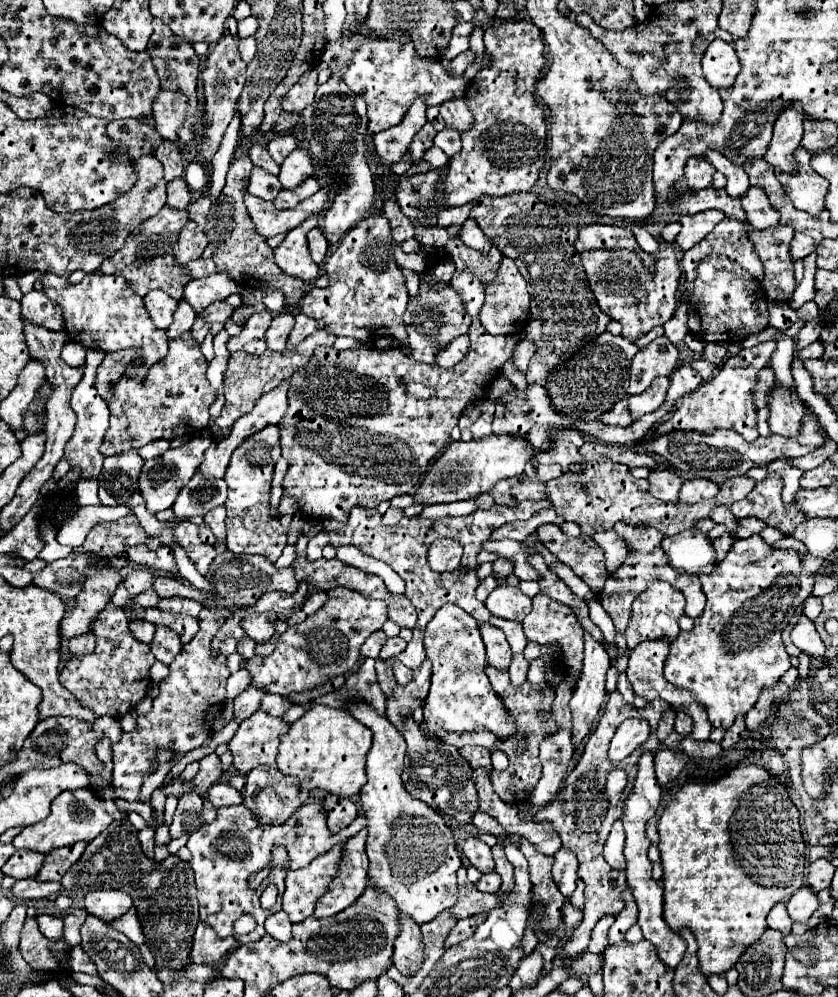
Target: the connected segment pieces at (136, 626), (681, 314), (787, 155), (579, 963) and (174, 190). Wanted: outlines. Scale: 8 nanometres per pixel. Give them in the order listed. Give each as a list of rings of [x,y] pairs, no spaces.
[[[135,619],[129,623],[129,629],[133,633],[135,639],[139,641],[145,641],[145,643],[151,643],[153,635],[155,635],[155,625],[149,623],[149,621],[143,621],[143,619]]]
[[[679,303],[675,315],[671,317],[669,323],[663,325],[663,329],[665,329],[665,337],[675,345],[685,339],[685,335],[689,333],[689,329],[687,329],[687,305],[685,303]]]
[[[789,105],[775,121],[773,139],[765,153],[765,161],[783,173],[797,173],[795,151],[803,139],[803,109],[801,105]]]
[[[583,953],[575,959],[569,959],[569,969],[577,977],[589,977],[591,973],[601,971],[601,957],[595,953]]]
[[[173,179],[167,183],[167,205],[173,209],[187,209],[191,203],[191,191],[185,179]]]

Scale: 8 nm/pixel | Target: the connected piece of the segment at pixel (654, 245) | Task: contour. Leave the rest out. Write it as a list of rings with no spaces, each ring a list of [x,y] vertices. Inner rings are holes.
[[[645,229],[635,231],[635,237],[637,237],[637,243],[639,243],[647,253],[651,253],[651,255],[657,255],[657,253],[659,253],[659,241],[657,241],[649,231],[645,231]]]

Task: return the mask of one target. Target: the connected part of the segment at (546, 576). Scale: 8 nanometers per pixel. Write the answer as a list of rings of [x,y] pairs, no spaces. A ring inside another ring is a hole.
[[[549,569],[541,575],[541,579],[539,579],[537,583],[539,583],[539,587],[541,587],[541,593],[545,593],[547,597],[551,597],[551,599],[555,599],[555,601],[561,601],[561,603],[565,603],[567,607],[571,607],[571,611],[577,615],[581,627],[583,627],[585,631],[589,631],[597,641],[605,643],[605,649],[609,651],[611,661],[615,663],[615,659],[617,659],[617,649],[613,649],[613,647],[607,645],[607,641],[603,639],[601,629],[589,619],[587,603],[585,603],[583,599],[579,599],[577,595],[573,595],[573,591],[571,591],[571,589],[569,589],[569,587],[553,573],[553,571],[549,571]]]

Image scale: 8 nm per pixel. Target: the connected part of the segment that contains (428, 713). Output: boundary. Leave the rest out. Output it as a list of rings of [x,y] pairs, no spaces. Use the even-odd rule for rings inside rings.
[[[443,605],[425,629],[425,651],[433,663],[431,687],[425,699],[423,723],[429,735],[437,737],[439,731],[463,733],[485,727],[499,741],[505,741],[517,733],[517,723],[509,709],[505,709],[501,697],[493,691],[485,665],[485,645],[479,633],[477,621],[457,605]]]

